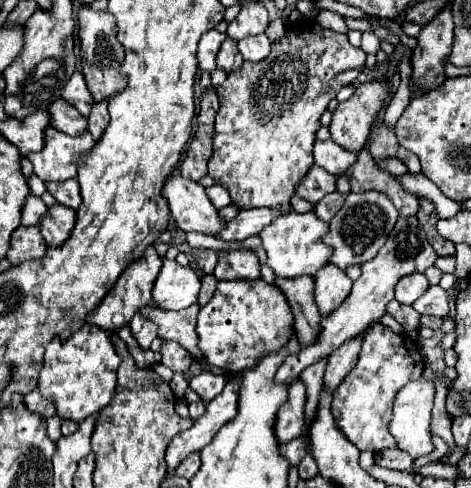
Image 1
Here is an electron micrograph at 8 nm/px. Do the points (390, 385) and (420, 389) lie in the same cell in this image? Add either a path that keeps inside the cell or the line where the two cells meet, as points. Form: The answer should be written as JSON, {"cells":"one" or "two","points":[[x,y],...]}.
{"cells":"two","points":[[398,448],[398,442],[389,430],[394,401],[404,385],[422,376]]}

